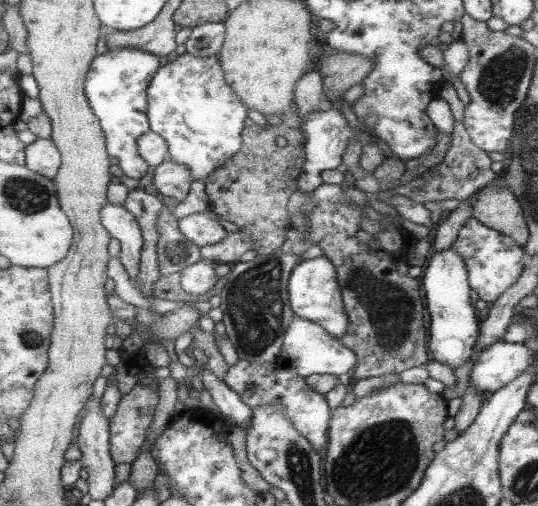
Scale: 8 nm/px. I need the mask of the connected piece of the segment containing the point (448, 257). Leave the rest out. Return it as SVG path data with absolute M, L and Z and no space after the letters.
M446 247L430 253L420 275L426 310L430 317L427 348L430 359L446 365L453 371L470 358L479 336L480 322L477 310L470 305L470 288L466 281L468 273L464 261L452 247Z

